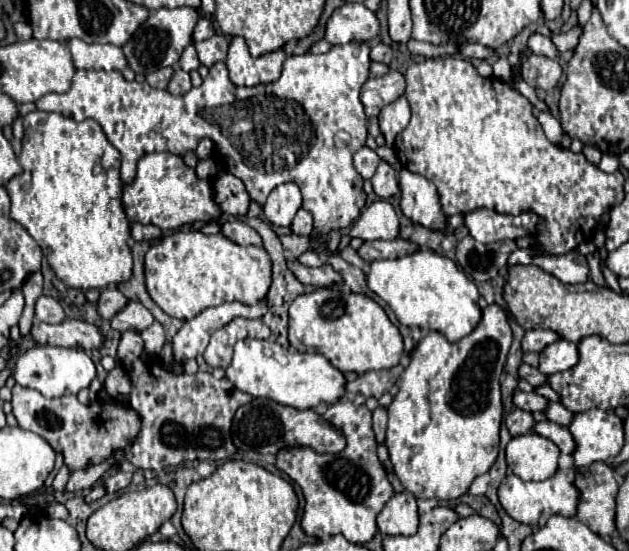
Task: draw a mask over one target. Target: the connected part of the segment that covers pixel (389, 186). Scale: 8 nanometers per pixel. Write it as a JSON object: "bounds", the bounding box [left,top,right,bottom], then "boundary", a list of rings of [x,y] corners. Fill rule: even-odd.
{"bounds":[371,161,399,199],"boundary":[[[385,161],[379,163],[375,175],[371,177],[371,183],[373,183],[373,191],[381,199],[389,199],[389,197],[393,197],[393,195],[399,193],[397,171],[389,163],[385,163]]]}

